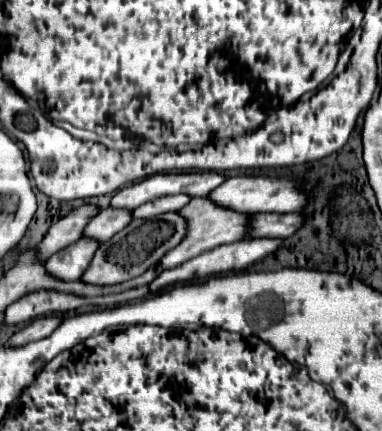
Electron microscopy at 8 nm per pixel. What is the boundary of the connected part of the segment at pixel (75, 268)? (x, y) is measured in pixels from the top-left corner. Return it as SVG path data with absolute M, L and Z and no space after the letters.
M80 238L78 242L62 248L60 252L48 258L48 272L62 280L78 280L92 262L92 256L100 248L100 242L94 238Z

